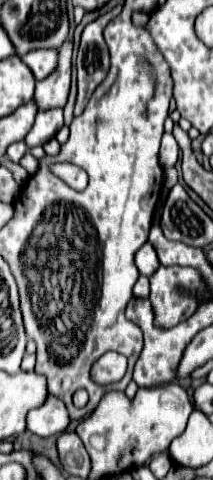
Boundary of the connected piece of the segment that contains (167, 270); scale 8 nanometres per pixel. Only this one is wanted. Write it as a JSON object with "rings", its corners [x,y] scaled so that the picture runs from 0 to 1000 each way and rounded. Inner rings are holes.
{"rings":[[[751,556],[704,577],[732,681],[798,685],[864,669],[864,615],[845,615],[836,598],[873,598],[873,556]]]}

